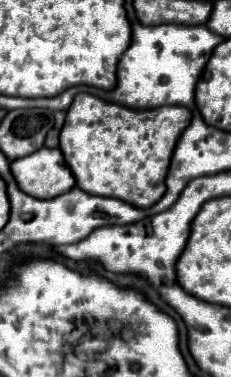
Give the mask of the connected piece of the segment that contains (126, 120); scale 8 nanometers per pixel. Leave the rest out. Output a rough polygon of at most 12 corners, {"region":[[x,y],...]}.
{"region":[[78,94],[60,132],[76,186],[154,206],[184,106]]}

